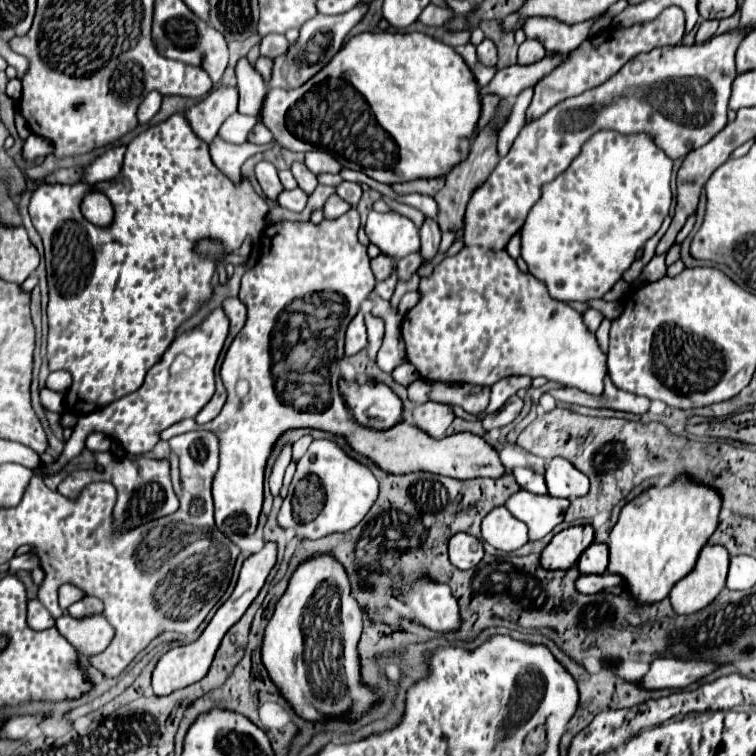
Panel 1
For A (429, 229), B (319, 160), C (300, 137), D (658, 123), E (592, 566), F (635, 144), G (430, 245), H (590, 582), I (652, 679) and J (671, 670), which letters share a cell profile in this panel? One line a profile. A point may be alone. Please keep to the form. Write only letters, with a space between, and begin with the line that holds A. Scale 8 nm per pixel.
A G
B
C
D
E
F
H
I J

